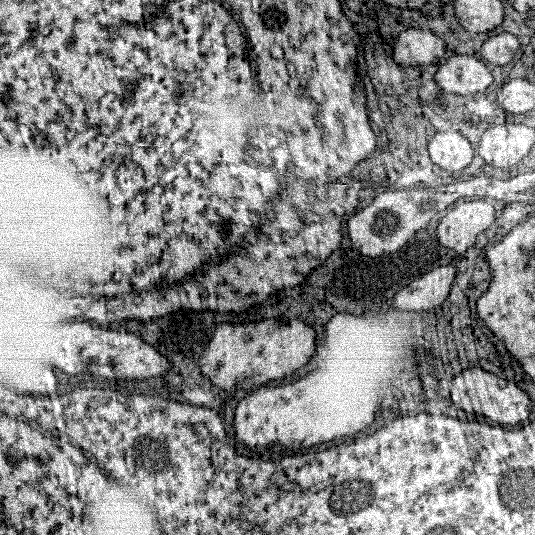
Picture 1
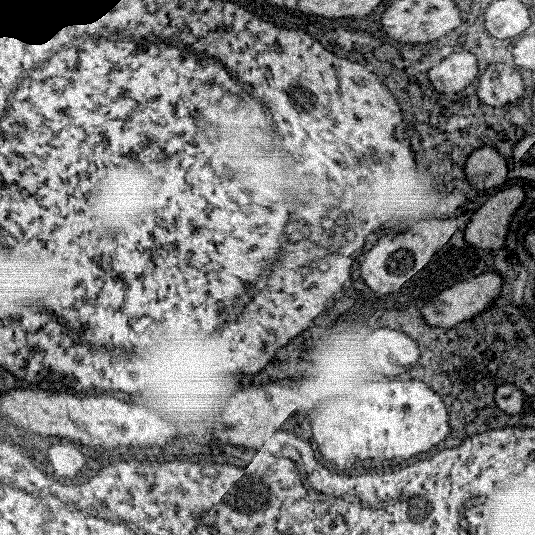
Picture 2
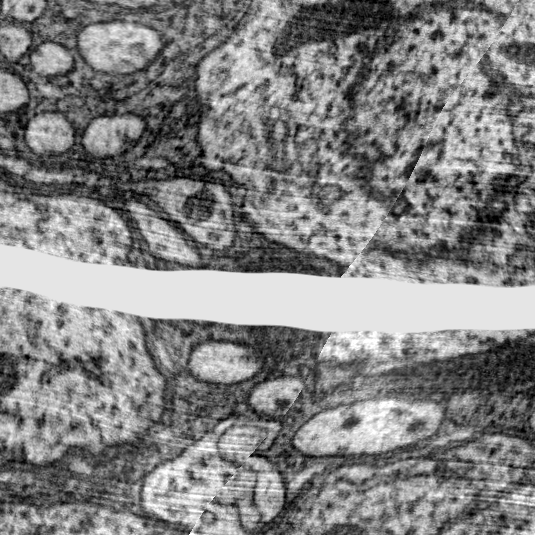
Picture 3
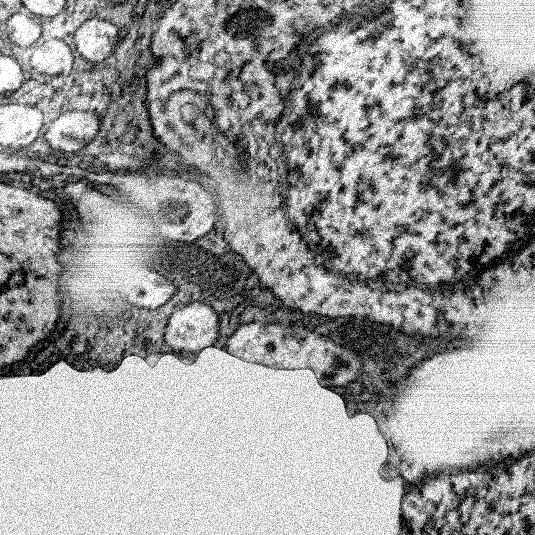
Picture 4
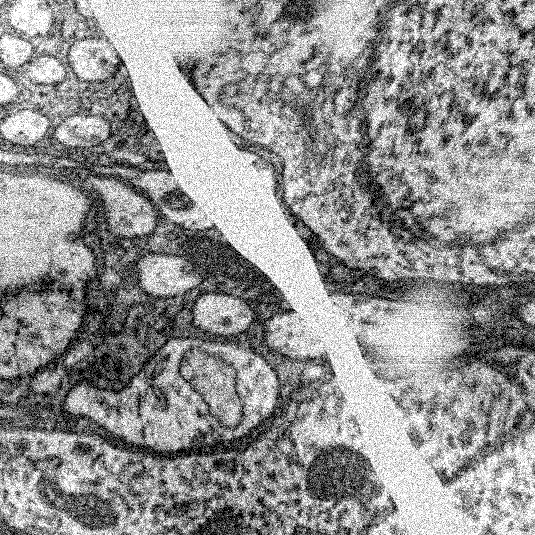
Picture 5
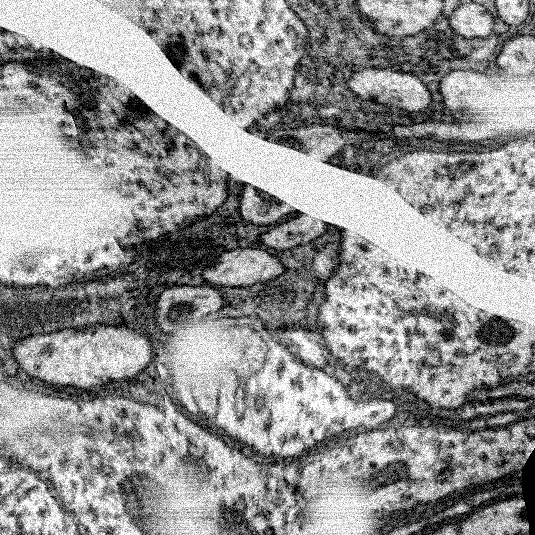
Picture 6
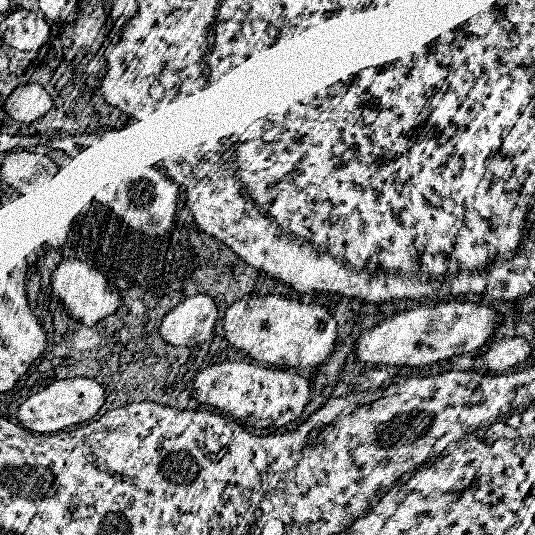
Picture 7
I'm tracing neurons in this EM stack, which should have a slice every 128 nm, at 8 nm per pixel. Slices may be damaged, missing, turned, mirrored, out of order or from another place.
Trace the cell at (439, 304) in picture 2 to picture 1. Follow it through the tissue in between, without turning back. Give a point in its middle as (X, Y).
(428, 291)

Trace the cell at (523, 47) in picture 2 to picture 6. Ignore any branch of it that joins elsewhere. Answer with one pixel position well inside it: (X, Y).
(512, 6)

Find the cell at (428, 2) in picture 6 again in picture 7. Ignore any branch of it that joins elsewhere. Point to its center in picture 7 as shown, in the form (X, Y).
(58, 3)

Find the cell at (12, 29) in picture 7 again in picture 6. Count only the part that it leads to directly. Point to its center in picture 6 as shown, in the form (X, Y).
(473, 20)

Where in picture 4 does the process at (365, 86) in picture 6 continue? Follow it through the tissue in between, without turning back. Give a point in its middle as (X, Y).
(70, 132)

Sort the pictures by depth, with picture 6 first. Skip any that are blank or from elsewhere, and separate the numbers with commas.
6, 3, 5, 4, 2, 1, 7

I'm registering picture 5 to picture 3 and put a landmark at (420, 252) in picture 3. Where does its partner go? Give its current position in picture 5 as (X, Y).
(447, 223)

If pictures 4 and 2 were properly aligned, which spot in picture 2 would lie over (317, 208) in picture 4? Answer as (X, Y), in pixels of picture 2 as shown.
(213, 259)

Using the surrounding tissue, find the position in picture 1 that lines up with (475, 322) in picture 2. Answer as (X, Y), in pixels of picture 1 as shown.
(413, 313)

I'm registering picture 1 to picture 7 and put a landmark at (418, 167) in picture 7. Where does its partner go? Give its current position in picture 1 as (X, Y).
(119, 197)

